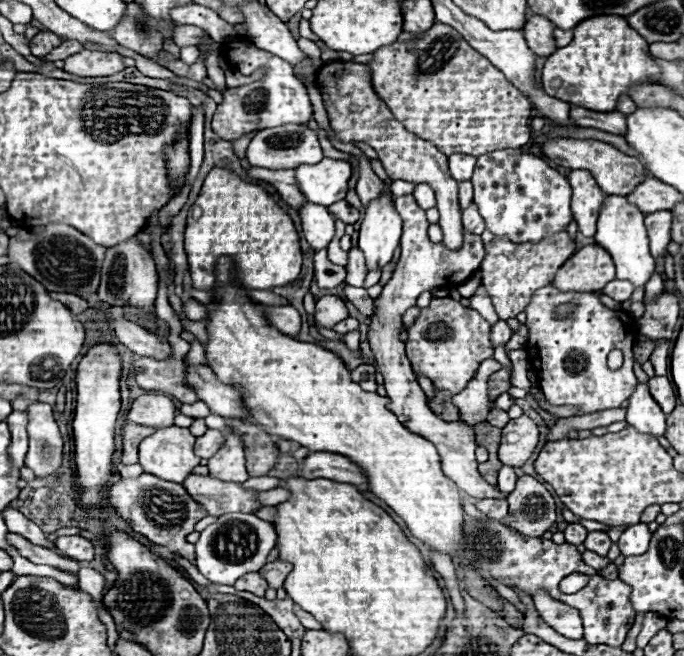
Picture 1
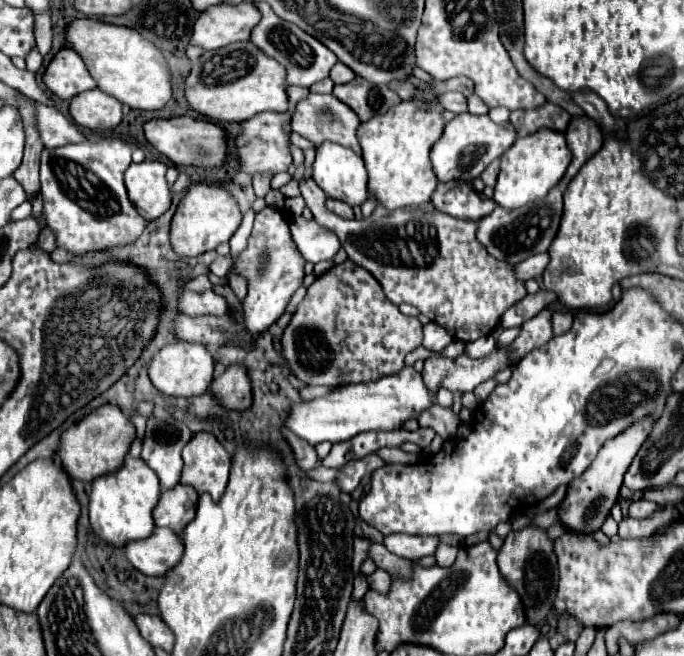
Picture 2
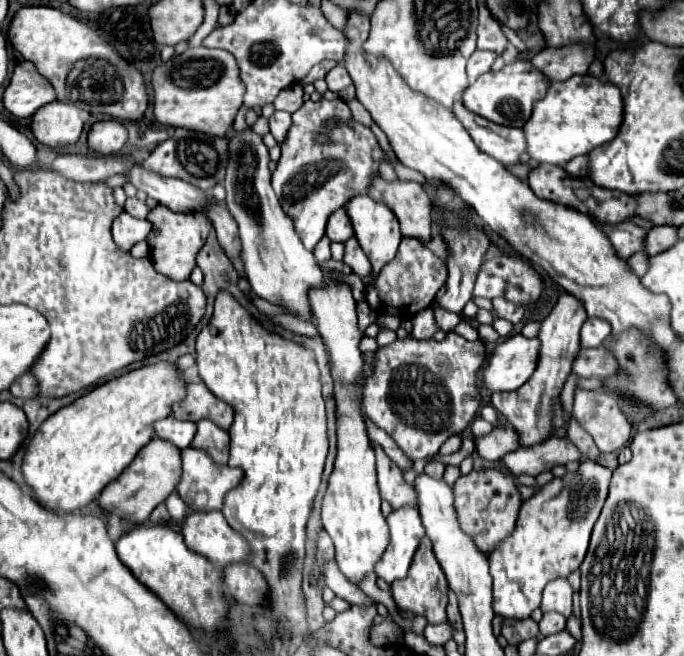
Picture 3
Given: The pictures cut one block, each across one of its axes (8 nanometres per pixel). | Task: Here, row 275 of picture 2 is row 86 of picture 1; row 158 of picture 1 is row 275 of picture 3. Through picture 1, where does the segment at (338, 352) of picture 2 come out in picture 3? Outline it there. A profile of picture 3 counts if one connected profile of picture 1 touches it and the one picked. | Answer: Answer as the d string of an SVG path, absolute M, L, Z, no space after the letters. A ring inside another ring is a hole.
M402 238L396 258L386 264L378 278L366 288L368 304L384 314L398 314L402 318L412 318L416 312L424 310L434 302L436 292L444 286L448 278L446 264L426 246L422 246L416 238Z

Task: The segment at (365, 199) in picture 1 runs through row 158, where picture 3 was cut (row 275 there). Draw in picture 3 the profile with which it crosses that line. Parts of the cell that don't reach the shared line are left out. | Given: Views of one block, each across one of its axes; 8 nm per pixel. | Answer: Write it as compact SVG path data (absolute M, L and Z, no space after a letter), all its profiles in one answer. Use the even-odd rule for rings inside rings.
M350 238L344 242L346 246L346 254L344 254L344 262L362 278L366 278L370 272L372 272L372 266L366 258L366 254L362 252L362 248L358 246L358 240L356 238Z

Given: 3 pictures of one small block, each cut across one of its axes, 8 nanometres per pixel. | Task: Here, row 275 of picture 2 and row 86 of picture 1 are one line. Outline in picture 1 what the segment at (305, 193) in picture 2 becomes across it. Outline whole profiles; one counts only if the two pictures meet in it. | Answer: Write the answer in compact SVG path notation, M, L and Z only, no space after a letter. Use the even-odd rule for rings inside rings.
M436 22L422 34L402 32L394 44L378 48L378 52L372 54L372 60L366 66L370 68L374 92L392 110L394 118L400 120L408 132L414 132L422 140L432 142L446 156L456 152L482 156L494 150L522 148L530 140L532 104L528 102L528 98L448 24Z

